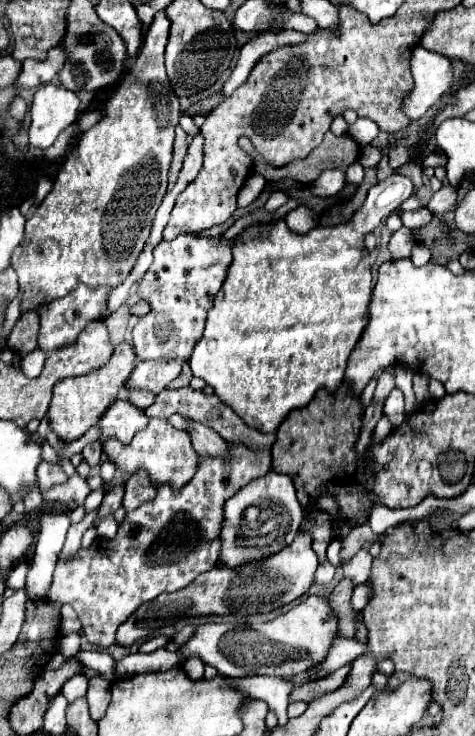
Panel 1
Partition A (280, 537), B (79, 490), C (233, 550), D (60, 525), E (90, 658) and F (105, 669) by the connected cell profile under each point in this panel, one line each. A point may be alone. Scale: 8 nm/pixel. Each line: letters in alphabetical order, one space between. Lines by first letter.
A C
B
D
E F

